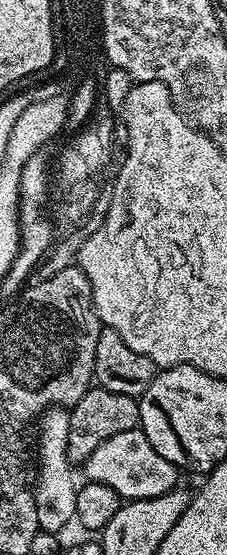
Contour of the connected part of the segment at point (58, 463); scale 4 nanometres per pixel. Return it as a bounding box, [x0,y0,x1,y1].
[34,409,77,532]

